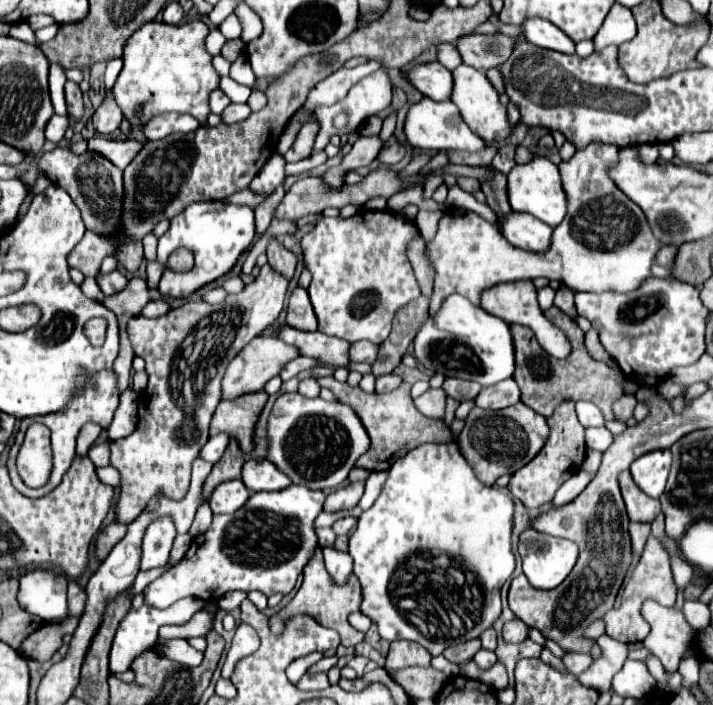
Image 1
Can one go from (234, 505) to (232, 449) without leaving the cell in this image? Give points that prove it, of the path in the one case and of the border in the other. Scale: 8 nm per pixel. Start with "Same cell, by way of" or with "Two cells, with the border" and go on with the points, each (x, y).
Two cells, with the border (208, 501), (213, 490), (219, 484), (229, 480), (242, 479)

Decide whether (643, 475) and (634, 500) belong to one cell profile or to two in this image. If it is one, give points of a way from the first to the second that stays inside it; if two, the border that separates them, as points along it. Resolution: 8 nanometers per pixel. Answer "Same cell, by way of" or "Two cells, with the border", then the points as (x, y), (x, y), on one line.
Two cells, with the border (629, 470), (632, 479), (635, 481), (635, 484), (637, 484), (637, 486), (643, 492), (645, 492), (645, 494), (647, 494), (647, 496), (659, 499)

